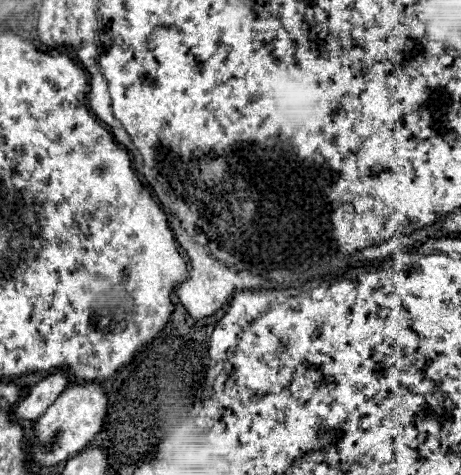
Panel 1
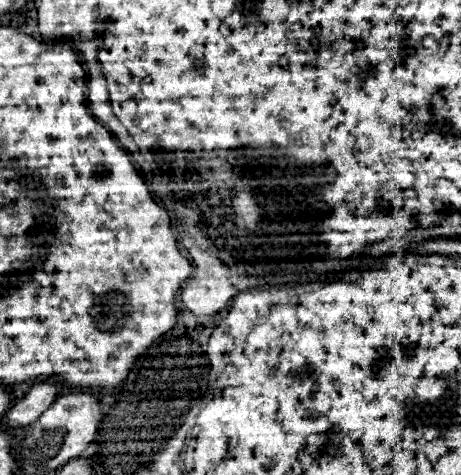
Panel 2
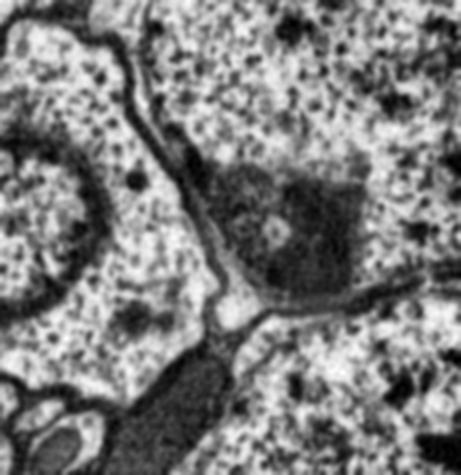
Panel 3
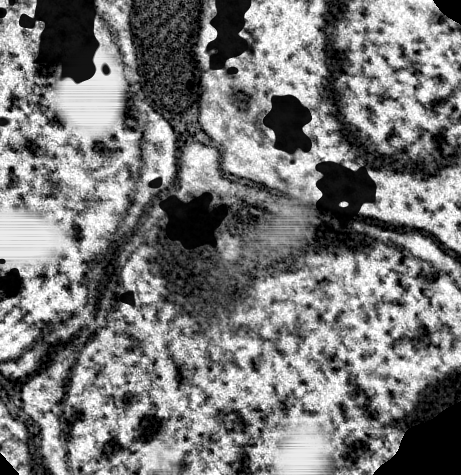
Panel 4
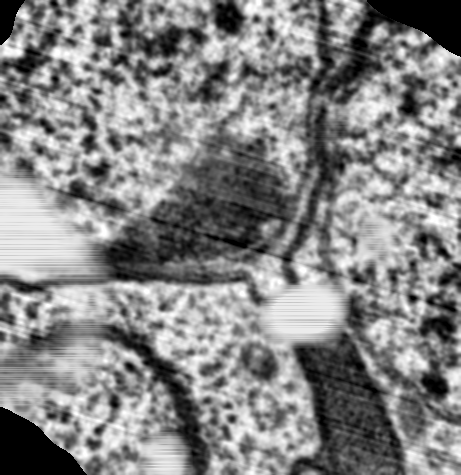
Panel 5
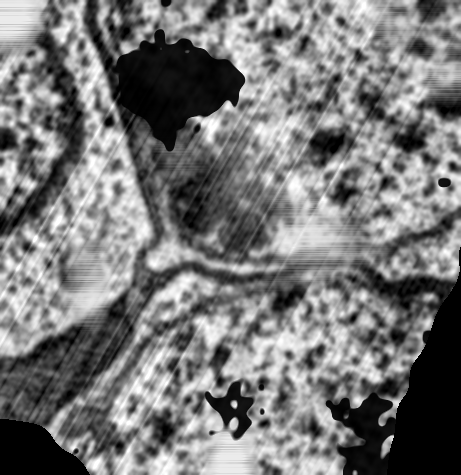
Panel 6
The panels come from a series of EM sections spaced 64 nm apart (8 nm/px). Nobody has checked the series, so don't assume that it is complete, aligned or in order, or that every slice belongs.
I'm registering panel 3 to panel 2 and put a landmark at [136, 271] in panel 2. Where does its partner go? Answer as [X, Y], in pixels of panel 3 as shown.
[164, 282]

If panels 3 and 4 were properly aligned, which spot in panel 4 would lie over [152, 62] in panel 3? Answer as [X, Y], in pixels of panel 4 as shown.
[435, 276]

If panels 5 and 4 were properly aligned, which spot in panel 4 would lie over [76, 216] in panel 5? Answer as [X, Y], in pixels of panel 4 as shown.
[361, 288]

